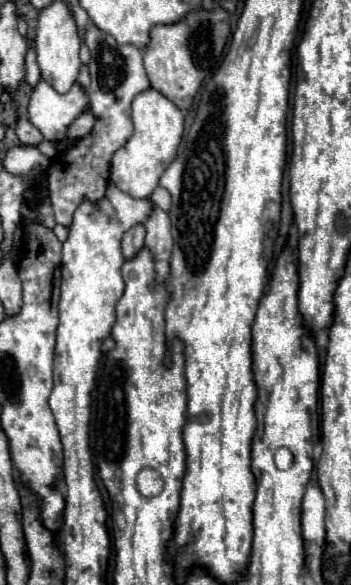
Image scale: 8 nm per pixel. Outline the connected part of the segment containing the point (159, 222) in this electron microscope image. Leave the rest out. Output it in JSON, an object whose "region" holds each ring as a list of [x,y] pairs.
{"region":[[[156,207],[148,221],[144,223],[146,227],[146,247],[152,253],[156,265],[156,281],[166,285],[168,275],[170,275],[170,249],[172,249],[172,233],[170,233],[170,217],[166,211]]]}

